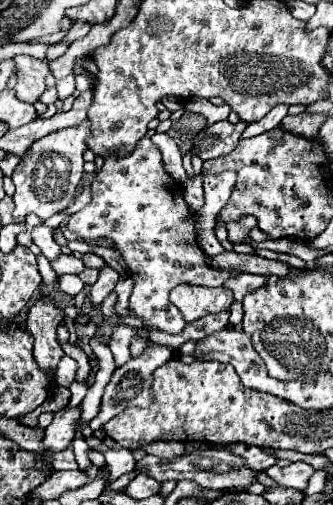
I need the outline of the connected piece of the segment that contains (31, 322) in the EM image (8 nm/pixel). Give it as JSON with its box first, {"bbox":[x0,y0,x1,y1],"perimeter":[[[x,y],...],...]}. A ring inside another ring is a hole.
{"bbox":[26,298,78,374],"perimeter":[[[48,298],[38,300],[30,308],[30,314],[26,320],[26,330],[34,338],[34,360],[40,366],[40,370],[44,370],[48,374],[56,370],[60,358],[64,356],[64,352],[58,344],[58,338],[56,338],[56,328],[60,323],[65,323],[69,330],[69,342],[76,344],[78,337],[75,321],[66,318]]]}

